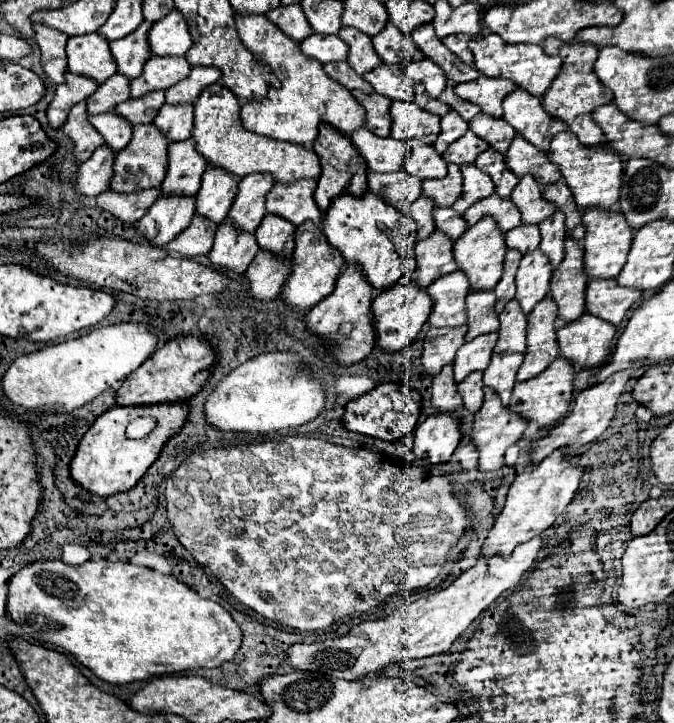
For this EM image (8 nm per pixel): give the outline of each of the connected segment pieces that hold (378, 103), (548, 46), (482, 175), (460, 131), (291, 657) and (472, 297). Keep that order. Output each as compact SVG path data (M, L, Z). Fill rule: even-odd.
M353 90L351 94L365 108L365 124L363 126L377 136L389 136L389 130L391 130L391 118L389 118L391 98L383 98L379 94L363 94L361 90Z
M547 38L543 42L543 50L549 56L561 56L563 58L563 66L559 70L559 74L555 76L555 80L551 82L551 86L547 88L545 96L543 96L543 108L553 114L555 118L563 120L575 134L577 138L585 144L585 146L597 146L603 138L603 130L593 122L591 112L597 106L609 104L613 102L613 94L611 90L607 90L607 86L603 86L599 82L599 78L593 72L593 64L597 60L599 48L591 46L591 44L583 44L583 42L563 42L557 38Z
M475 164L461 166L461 172L463 172L463 194L453 204L455 212L459 212L459 214L463 214L477 200L487 198L495 192L495 184L493 184L491 176L483 170L479 170Z
M455 110L447 112L447 114L441 118L441 134L439 134L439 138L435 140L435 150L437 150L439 154L443 154L445 148L447 148L451 142L455 142L457 138L461 138L467 130L469 130L469 124L467 124Z
M533 538L527 544L519 544L509 558L495 556L489 560L479 556L477 564L463 572L449 588L433 592L429 598L405 604L385 620L371 620L353 626L345 636L311 642L291 644L287 660L293 670L323 670L327 676L341 680L359 680L381 672L395 662L411 662L433 654L449 652L455 638L491 604L501 592L515 588L523 574L533 566L535 554L541 548L541 538Z
M481 290L471 292L467 296L467 316L469 316L469 332L467 342L489 332L499 330L499 316L495 312L495 292Z

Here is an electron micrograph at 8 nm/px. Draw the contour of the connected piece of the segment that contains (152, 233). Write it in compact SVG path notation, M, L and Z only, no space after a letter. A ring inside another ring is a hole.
M159 196L149 212L135 224L139 232L157 246L171 242L183 228L189 226L195 214L195 196Z

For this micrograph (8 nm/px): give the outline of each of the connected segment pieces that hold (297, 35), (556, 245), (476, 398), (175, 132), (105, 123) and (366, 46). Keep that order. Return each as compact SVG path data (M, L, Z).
M291 4L291 6L277 6L275 10L265 14L273 24L277 24L287 36L291 36L295 42L305 40L307 36L313 34L311 24L307 22L301 4Z
M555 212L551 218L539 222L541 228L541 250L549 256L551 266L557 268L559 262L563 262L563 250L565 250L565 236L567 236L567 228L565 228L565 214L563 212Z
M471 372L463 382L459 382L459 394L467 410L477 412L483 406L483 372Z
M163 104L159 114L153 122L165 136L173 142L191 138L191 126L193 126L193 104L185 106L171 106Z
M115 112L89 116L89 122L97 128L99 134L103 134L105 144L111 146L115 152L123 150L133 136L133 126L125 118L119 118Z
M343 26L339 30L339 38L345 40L349 44L349 56L347 56L347 62L349 66L357 72L357 74L365 74L369 70L373 70L375 66L379 66L383 60L375 54L373 50L373 42L367 34L355 30L355 28L349 28L349 26Z

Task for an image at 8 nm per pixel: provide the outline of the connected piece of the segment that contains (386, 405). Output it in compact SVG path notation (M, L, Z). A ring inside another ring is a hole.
M379 384L373 390L365 392L363 396L351 400L345 408L343 424L351 432L359 432L365 436L381 438L387 442L395 442L405 438L415 426L421 416L421 394L407 384Z

